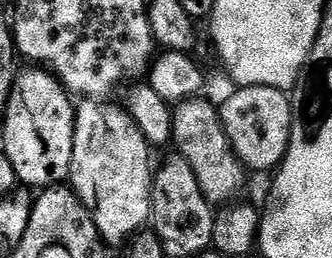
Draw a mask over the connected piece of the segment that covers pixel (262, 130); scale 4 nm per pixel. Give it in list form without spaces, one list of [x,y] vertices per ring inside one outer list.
[[[243,86],[234,89],[234,91],[234,94],[225,103],[220,103],[219,113],[229,142],[237,154],[237,159],[250,171],[276,171],[285,160],[285,154],[289,150],[291,132],[293,131],[293,103],[290,95],[286,91],[276,90],[270,86]]]

